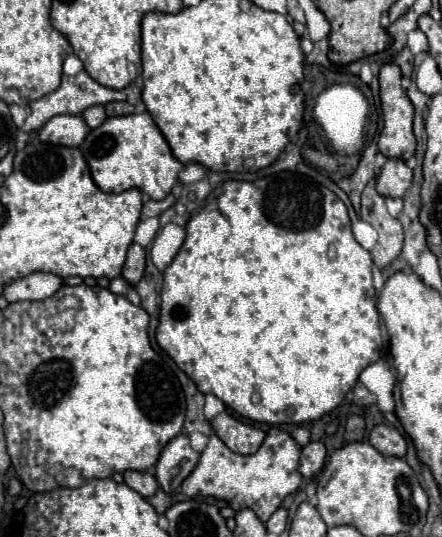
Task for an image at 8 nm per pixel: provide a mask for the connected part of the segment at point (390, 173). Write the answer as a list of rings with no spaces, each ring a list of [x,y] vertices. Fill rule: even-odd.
[[[388,159],[376,179],[376,191],[382,197],[402,197],[412,183],[412,169],[402,159]]]

